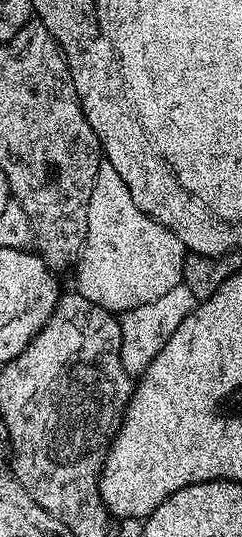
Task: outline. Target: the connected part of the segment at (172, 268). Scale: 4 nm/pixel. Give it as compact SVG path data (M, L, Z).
M99 161L96 180L92 184L92 196L88 196L86 242L76 263L76 293L84 296L84 300L92 300L92 304L111 312L135 310L140 308L140 304L157 300L160 296L165 296L171 288L182 285L182 269L187 253L186 245L182 243L180 236L176 236L176 232L136 208L132 192L128 192L128 184L120 180L120 172L116 172L110 162Z

